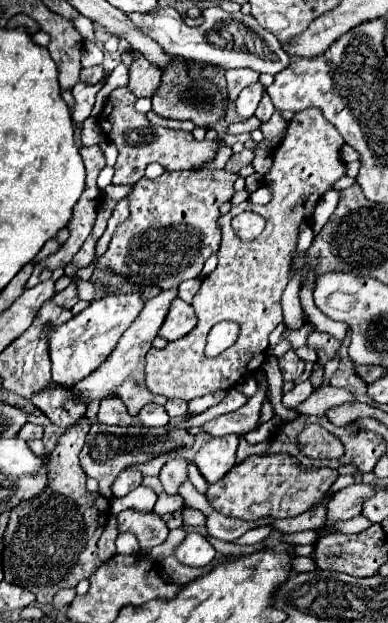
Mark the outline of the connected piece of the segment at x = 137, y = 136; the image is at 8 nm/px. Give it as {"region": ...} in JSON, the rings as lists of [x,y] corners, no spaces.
{"region":[[[116,88],[98,116],[98,122],[104,134],[118,146],[118,160],[114,164],[116,174],[112,180],[114,184],[136,184],[144,176],[144,170],[150,162],[158,162],[168,172],[172,172],[172,170],[198,170],[216,158],[222,146],[222,140],[216,138],[216,140],[198,142],[194,140],[190,132],[152,126],[144,114],[136,112],[134,102],[136,102],[136,96],[132,96],[128,88]]]}

